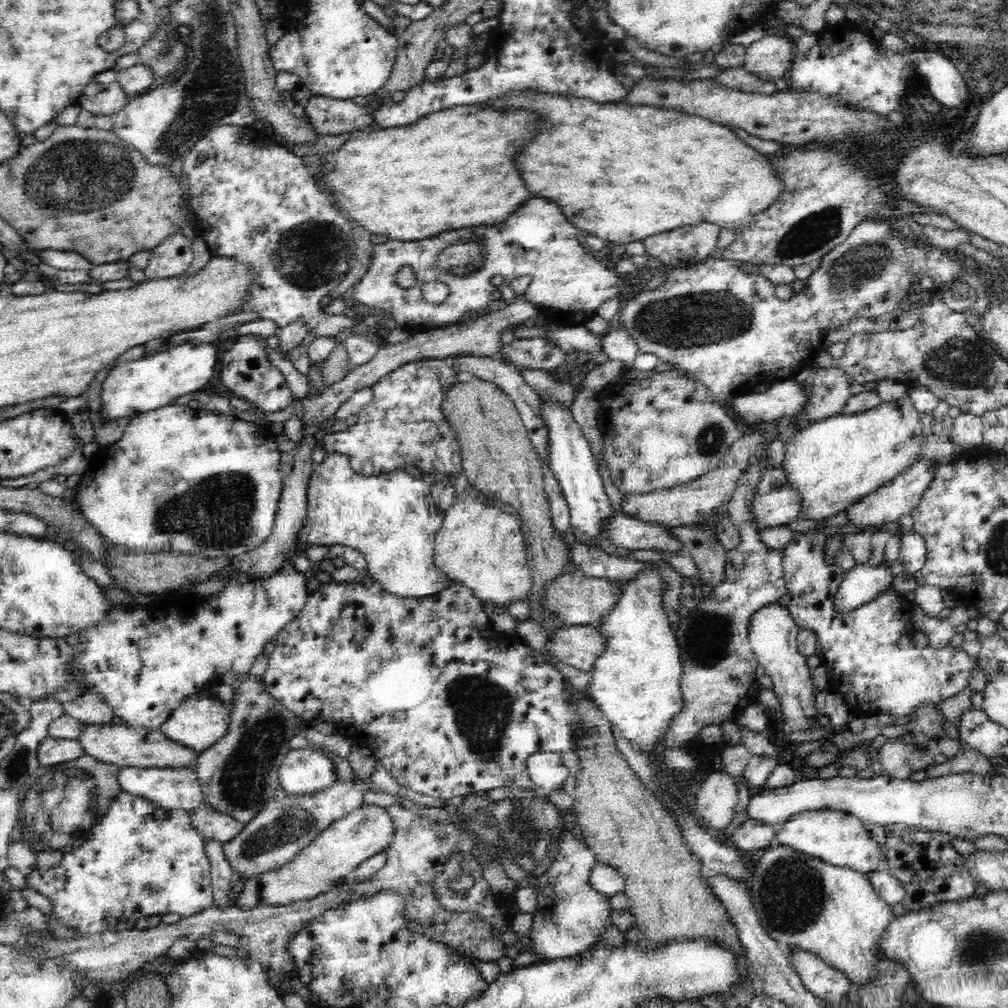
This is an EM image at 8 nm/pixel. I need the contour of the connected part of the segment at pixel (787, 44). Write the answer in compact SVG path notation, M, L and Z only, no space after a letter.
M767 31L764 36L750 44L746 50L743 69L760 81L774 82L778 78L786 77L793 58L794 43L789 37L776 35Z

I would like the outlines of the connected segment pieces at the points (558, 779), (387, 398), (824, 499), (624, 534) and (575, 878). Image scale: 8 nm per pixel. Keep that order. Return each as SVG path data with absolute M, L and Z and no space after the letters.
M555 752L530 755L526 769L533 788L546 796L558 789L563 789L563 784L571 779L569 770L564 766L561 756Z
M420 358L391 374L384 376L379 382L372 385L366 392L364 406L357 412L358 421L347 430L330 432L324 436L323 445L325 454L340 453L349 456L350 464L358 474L379 475L387 472L402 471L404 466L416 466L420 472L436 472L436 474L455 474L462 472L462 450L458 443L456 429L448 423L444 413L442 398L446 390L456 385L459 375L446 364L444 359Z
M905 394L902 398L900 398L900 400L893 400L892 402L882 401L876 408L872 408L872 410L868 410L866 412L852 414L850 416L847 414L838 414L829 416L828 418L819 419L811 424L802 426L802 428L798 429L798 432L792 436L792 438L789 438L788 436L788 442L784 442L786 452L785 458L781 463L781 469L783 470L784 476L787 478L787 484L799 494L799 516L806 520L817 521L822 521L824 518L830 518L830 516L838 514L840 510L844 510L848 508L848 506L852 506L852 504L860 502L860 499L863 496L879 489L882 485L885 485L894 477L897 477L898 474L900 474L905 468L913 465L917 460L923 459L922 456L919 456L919 451L921 450L920 442L922 442L923 438L919 426L920 413L921 412L919 412L912 404L910 397Z
M620 510L608 526L608 539L616 546L631 550L661 550L664 554L682 554L682 542L666 527L627 517Z
M572 833L565 834L560 841L554 864L546 870L546 874L532 880L532 884L536 884L538 908L532 914L528 950L543 960L565 959L580 954L596 944L600 936L613 925L613 906L609 897L590 886L590 874L598 862L596 856L583 840Z

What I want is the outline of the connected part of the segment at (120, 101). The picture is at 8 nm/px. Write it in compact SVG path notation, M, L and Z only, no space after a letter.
M113 68L94 75L84 87L77 105L94 116L108 115L112 118L122 107L131 101L123 91Z

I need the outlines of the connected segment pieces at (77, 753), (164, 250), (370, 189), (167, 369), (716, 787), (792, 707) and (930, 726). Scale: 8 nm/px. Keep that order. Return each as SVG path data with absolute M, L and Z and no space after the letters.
M48 735L38 746L38 763L42 766L76 760L84 755L82 745L74 739L52 738Z
M182 231L162 239L162 242L152 249L152 256L145 268L145 280L162 280L174 278L188 270L193 258L192 241Z
M463 105L430 113L400 128L357 131L338 148L340 152L322 156L324 184L329 199L338 210L346 212L350 220L356 220L370 234L382 234L394 241L412 242L440 234L442 230L502 222L502 218L508 218L532 196L526 194L518 170L510 170L514 168L510 158L514 158L514 150L530 138L530 126L534 126L530 114L490 114L490 110L482 110L482 106Z
M185 343L171 346L166 351L142 357L133 362L118 364L110 371L102 384L100 398L102 422L118 418L134 418L138 412L150 412L171 405L176 398L188 392L200 391L208 385L212 376L217 377L219 358L213 344Z
M723 770L708 772L700 790L696 792L695 814L700 822L716 833L724 830L734 820L739 803L738 790L732 775Z
M778 602L766 604L756 610L750 618L749 643L758 659L758 664L764 666L765 674L772 678L773 690L780 698L780 727L782 730L798 732L798 730L812 730L814 718L818 716L817 699L823 695L813 683L812 668L806 666L808 657L800 654L797 649L797 634L799 627L789 613L786 606Z
M923 702L914 707L908 718L908 734L900 740L915 744L918 748L930 749L928 742L947 736L944 730L944 714L935 702Z

